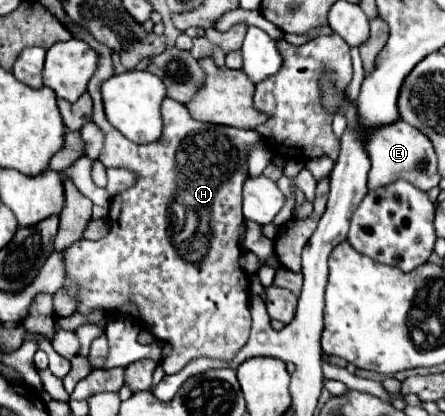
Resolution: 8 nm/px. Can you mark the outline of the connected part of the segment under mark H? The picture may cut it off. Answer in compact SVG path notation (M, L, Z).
M68 23L70 27L78 27L78 39L82 39L84 43L88 43L100 57L98 61L98 67L96 67L96 73L92 75L90 83L88 83L88 93L94 101L94 113L92 113L92 121L104 131L104 147L102 147L102 155L98 157L104 167L124 167L124 169L130 169L138 175L138 183L134 187L130 187L128 191L122 191L118 193L114 199L112 199L112 205L110 205L110 233L100 239L100 241L86 241L86 239L80 239L76 241L74 245L70 245L68 249L64 249L64 267L66 267L66 279L64 279L64 289L66 293L78 301L78 307L76 311L82 313L82 315L88 315L92 313L94 309L100 309L104 313L120 313L120 315L130 315L134 317L140 327L148 329L158 341L162 343L168 343L172 347L172 353L166 355L162 359L162 367L164 367L164 373L166 375L174 375L176 371L180 371L188 361L196 359L196 357L222 357L222 359L232 359L232 355L236 355L248 341L248 335L250 335L250 327L252 327L252 319L250 319L250 291L248 291L248 277L246 273L242 271L242 267L238 265L238 257L240 257L240 225L244 221L242 217L242 183L246 181L248 177L248 167L246 167L246 157L248 157L248 147L252 147L252 143L256 143L256 139L260 139L260 135L252 129L244 131L244 129L234 129L234 127L224 127L224 125L210 125L210 123L200 123L200 121L194 121L190 115L188 115L188 109L182 105L182 103L176 103L172 99L164 99L162 103L162 137L154 143L148 143L148 145L138 145L138 143L130 143L120 131L116 131L106 115L104 115L104 109L102 109L102 99L100 99L100 81L108 79L114 75L114 69L112 69L112 49L98 43L82 25L76 25L76 23Z

